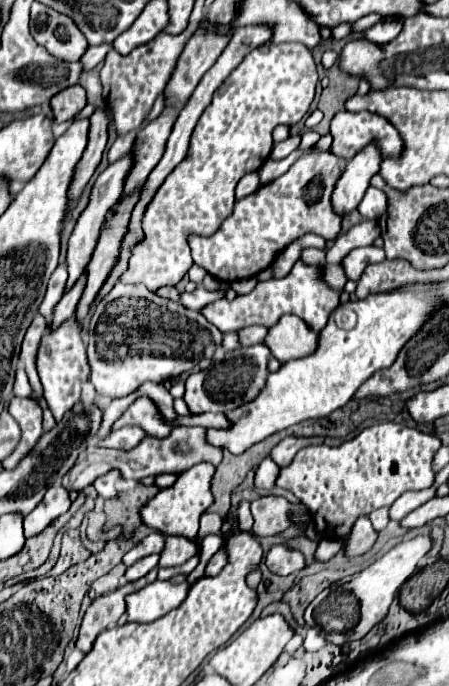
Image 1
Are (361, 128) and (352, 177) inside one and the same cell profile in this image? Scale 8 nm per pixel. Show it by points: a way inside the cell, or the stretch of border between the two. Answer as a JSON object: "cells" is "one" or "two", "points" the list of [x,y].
{"cells":"two","points":[[347,162],[353,159],[363,148],[366,148],[367,144],[377,144],[383,160]]}

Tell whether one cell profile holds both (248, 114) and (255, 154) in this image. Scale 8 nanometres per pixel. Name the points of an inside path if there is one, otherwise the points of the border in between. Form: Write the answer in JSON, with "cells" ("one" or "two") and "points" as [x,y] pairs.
{"cells":"one","points":[[247,136]]}

